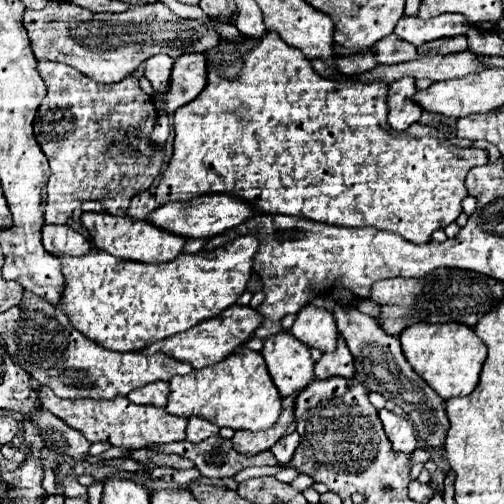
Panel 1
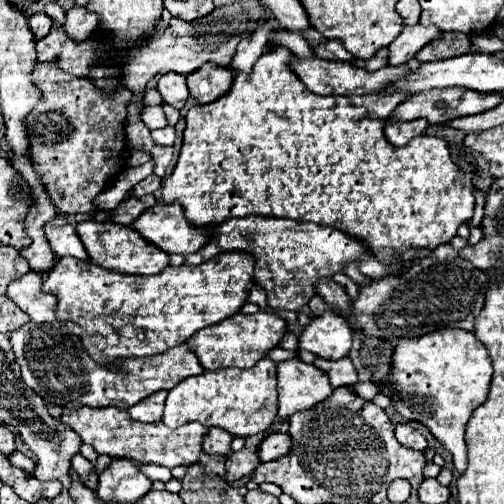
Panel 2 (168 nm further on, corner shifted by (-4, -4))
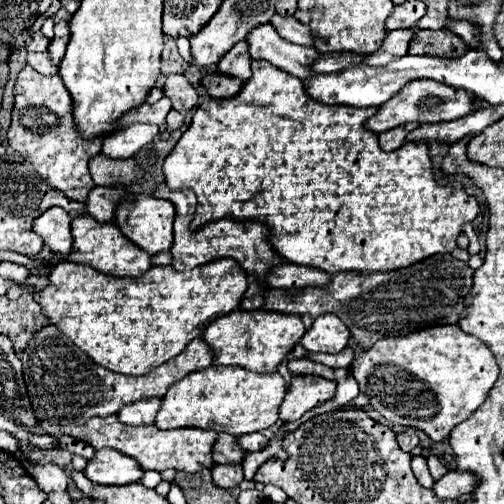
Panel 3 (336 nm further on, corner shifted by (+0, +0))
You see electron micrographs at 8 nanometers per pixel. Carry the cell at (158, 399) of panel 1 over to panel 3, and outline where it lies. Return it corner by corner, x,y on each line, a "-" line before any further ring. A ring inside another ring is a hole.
153,396
153,398
145,398
145,400
139,400
139,402
133,402
125,408
121,408
117,412
117,416
123,424
129,424
129,426
153,424
155,416
159,412
159,406
161,406
161,398

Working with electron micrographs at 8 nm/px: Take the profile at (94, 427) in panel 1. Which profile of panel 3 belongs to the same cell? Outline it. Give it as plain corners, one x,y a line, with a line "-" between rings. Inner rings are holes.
117,414
113,416
95,416
93,420
85,424
71,424
63,426
63,434
73,436
77,440
83,440
91,444
95,450
101,448
113,448
119,450
131,458
135,458
143,470
157,470
163,472
167,468
183,470
183,472
199,472
203,468
213,466
211,458
211,446
217,438
217,432
201,432
199,428
175,428
175,430
159,430
155,424
133,428
127,424
121,424
117,420

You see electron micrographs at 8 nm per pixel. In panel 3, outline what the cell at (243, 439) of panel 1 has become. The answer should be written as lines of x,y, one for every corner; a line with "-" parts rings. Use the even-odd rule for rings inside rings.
215,464
211,474
213,474
213,482
217,486
221,486
221,488
233,488
233,486
237,486
243,480
241,464
231,464
231,466

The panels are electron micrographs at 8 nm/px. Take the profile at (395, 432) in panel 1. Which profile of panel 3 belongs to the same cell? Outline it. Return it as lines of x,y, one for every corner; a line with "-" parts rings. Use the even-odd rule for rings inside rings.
401,432
401,434
397,434
397,442
403,452
411,452
419,444
419,438
411,432

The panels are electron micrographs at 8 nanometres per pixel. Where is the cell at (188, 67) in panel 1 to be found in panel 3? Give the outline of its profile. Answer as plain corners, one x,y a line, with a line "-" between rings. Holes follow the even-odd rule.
213,72
213,74
207,74
201,82
201,88
213,96
213,98
229,98
229,96
235,96
239,90
241,90
241,80
237,80
235,76
225,76
225,74
219,74
219,72

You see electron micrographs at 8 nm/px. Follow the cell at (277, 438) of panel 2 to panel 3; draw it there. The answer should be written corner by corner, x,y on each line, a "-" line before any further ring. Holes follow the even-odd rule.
255,432
255,434
245,434
245,436
239,436
237,438
237,442
239,442
239,446
243,448
243,450
247,450
247,452
257,452
257,450
263,450
267,444
269,444
269,440
259,432

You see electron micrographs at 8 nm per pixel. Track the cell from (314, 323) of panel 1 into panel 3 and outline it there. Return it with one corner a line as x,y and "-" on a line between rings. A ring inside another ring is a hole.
321,314
313,326
303,334
299,344
309,352
339,354
349,340
347,326
333,314

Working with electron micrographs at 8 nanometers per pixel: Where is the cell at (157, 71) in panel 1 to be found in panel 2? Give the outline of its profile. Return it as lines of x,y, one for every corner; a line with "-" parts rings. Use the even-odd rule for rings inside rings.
169,72
169,74
163,74
159,78
159,86
157,90
161,92
163,96
163,102
181,110
189,98
189,90
187,90
187,84
185,84
185,76
177,76
175,72

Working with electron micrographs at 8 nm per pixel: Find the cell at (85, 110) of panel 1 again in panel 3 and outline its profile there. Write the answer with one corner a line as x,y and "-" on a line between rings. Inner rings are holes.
25,66
17,80
15,80
15,106
13,106
13,120
11,126
7,130
7,140
9,146
19,152
29,164
33,164
33,168
37,170
37,174
55,190
63,192
67,198
71,200
79,200
85,202
89,190
95,186
89,174
89,160
95,158
101,152
101,144
103,138
83,138
79,134
79,128
75,128
75,120
73,120
73,98
69,94
69,90
65,88
63,80
59,76
43,76
37,70
33,70
31,66

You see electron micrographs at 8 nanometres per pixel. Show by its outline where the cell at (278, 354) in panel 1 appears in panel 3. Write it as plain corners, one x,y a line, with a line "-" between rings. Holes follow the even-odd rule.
293,376
287,388
285,400
279,408
279,418
283,422
295,422
305,412
331,400
335,396
335,382
319,376

